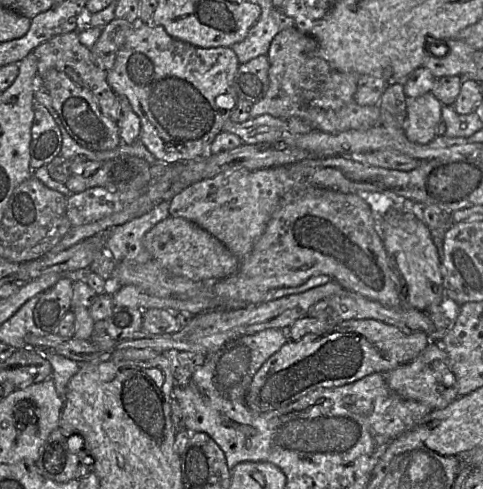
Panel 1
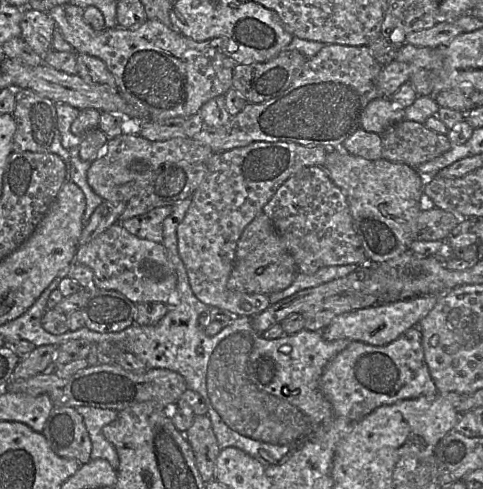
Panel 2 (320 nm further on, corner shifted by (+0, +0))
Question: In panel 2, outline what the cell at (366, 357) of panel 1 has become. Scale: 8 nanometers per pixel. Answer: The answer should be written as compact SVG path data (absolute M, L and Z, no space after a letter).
M420 295L390 303L379 303L369 308L346 312L335 317L322 330L322 337L327 341L348 339L371 346L385 346L407 330L416 327L428 315L438 301L435 295Z

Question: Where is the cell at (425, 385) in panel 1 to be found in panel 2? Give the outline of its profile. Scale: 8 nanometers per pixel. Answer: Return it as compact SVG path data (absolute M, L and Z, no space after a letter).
M413 327L385 346L371 346L358 341L338 353L324 368L320 378L320 390L331 403L334 413L349 422L357 422L380 406L394 404L405 399L435 396L438 390L424 360L422 334Z

